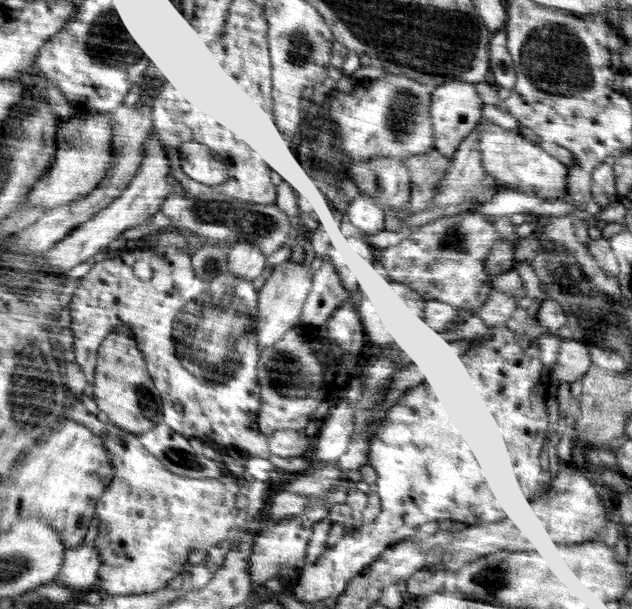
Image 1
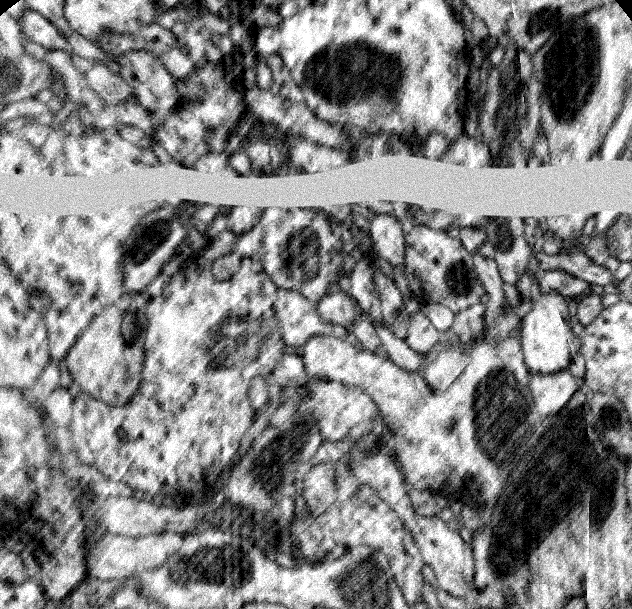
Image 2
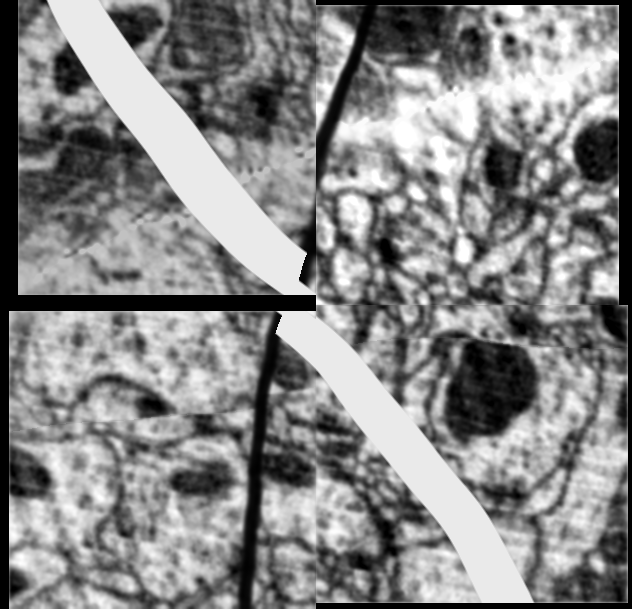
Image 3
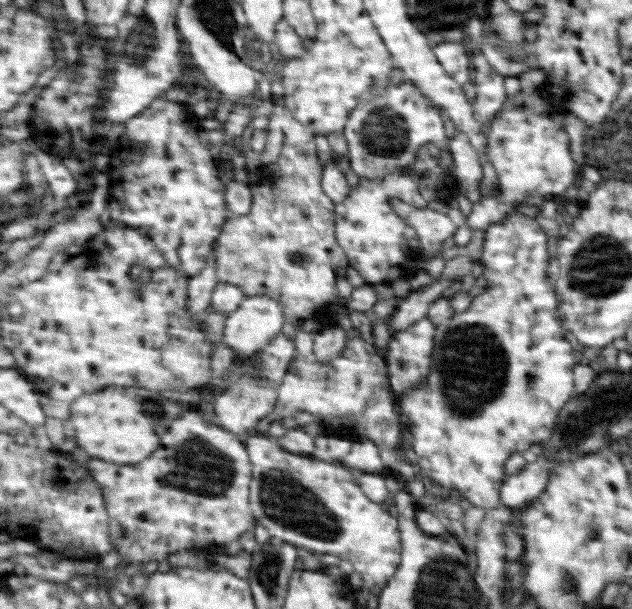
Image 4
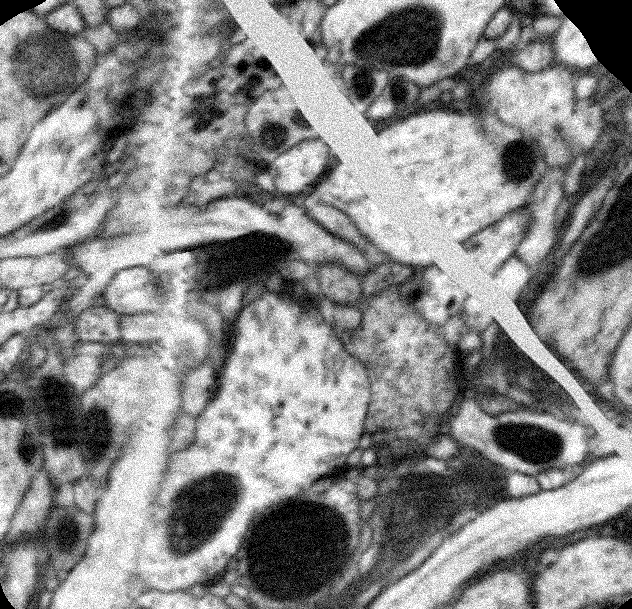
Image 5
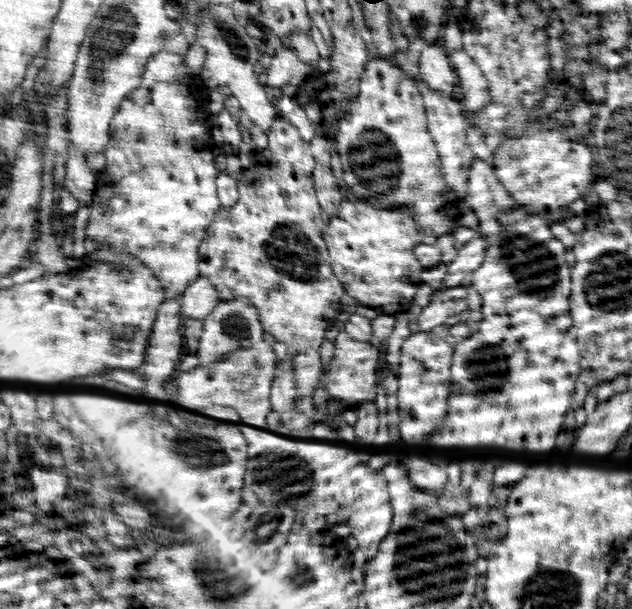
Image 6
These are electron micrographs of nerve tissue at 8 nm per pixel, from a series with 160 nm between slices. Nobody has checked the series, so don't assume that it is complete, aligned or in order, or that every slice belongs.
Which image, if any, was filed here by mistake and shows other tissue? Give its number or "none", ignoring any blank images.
5

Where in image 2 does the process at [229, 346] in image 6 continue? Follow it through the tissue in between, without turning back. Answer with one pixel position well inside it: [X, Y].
[469, 435]

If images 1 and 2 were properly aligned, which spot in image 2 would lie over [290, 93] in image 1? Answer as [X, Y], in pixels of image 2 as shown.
[404, 496]

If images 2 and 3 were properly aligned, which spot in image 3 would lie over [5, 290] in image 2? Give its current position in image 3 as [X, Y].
[119, 515]

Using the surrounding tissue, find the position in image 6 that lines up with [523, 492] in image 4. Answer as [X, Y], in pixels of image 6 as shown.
[519, 479]

